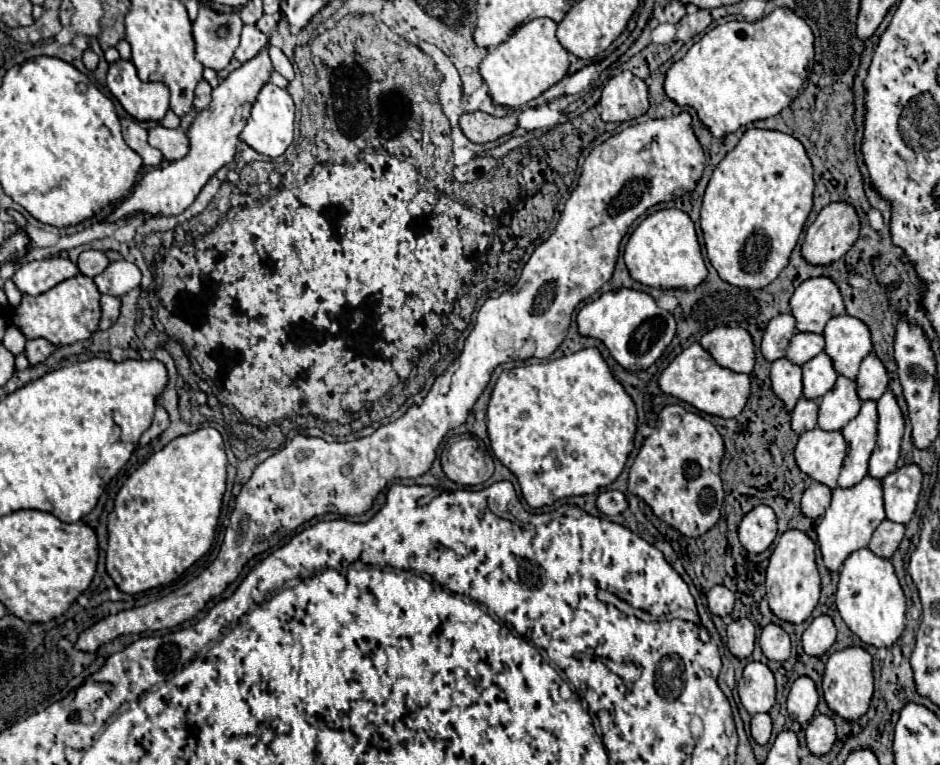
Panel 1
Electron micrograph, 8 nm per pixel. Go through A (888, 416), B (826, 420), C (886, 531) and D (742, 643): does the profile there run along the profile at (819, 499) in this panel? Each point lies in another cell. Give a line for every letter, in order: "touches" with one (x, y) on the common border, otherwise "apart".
A: apart
B: apart
C: apart
D: apart

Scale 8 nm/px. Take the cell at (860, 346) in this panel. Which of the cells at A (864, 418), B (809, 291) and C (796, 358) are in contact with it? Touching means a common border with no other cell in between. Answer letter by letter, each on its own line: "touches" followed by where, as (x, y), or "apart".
A: apart
B: touches (830, 319)
C: touches (824, 342)

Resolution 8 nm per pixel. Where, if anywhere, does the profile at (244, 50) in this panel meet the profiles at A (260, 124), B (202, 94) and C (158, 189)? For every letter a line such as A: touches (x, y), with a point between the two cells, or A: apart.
A: apart
B: apart
C: touches (254, 56)

